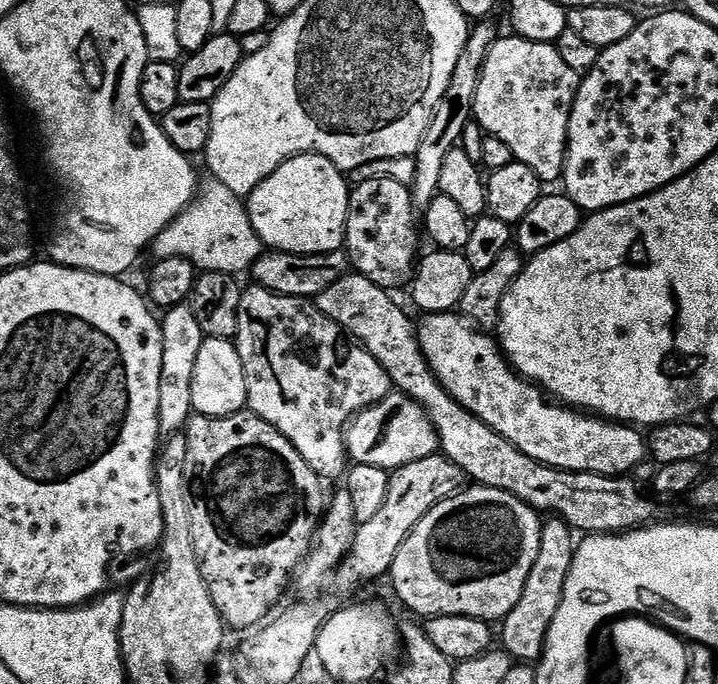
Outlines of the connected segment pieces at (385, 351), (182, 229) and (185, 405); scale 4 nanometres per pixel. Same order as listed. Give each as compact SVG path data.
M349 274L338 278L334 286L322 290L314 297L314 303L326 319L333 320L344 329L353 341L358 342L359 347L366 349L384 367L395 391L403 392L424 407L440 439L440 452L450 462L457 464L469 481L506 490L506 494L514 494L536 509L537 513L552 512L548 514L563 520L577 533L584 532L580 534L619 534L653 522L676 522L681 519L674 505L655 504L650 497L643 496L631 475L567 472L534 462L534 458L522 454L518 446L506 442L502 434L467 412L432 373L428 359L422 354L414 320L412 324L411 318L392 301L392 296L389 289L370 282L370 278Z
M214 178L199 185L195 200L150 245L156 260L186 258L200 272L225 272L231 276L247 273L261 251L262 245L250 222L245 201Z
M188 304L169 308L163 313L160 325L162 334L162 378L158 386L158 418L160 431L164 434L179 432L185 426L192 410L192 383L194 382L194 362L198 362L198 350L202 350L206 339L198 318L194 318Z

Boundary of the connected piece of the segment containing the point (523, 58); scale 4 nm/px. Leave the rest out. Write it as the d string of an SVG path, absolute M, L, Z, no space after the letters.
M515 34L501 35L486 54L478 92L474 94L475 123L510 146L515 163L530 166L545 185L561 179L568 153L568 123L581 73L570 70L555 44L530 42Z

